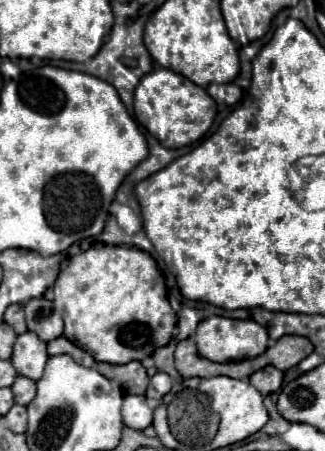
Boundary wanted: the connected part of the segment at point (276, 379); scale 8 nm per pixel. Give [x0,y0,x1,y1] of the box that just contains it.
[249,366,283,396]

